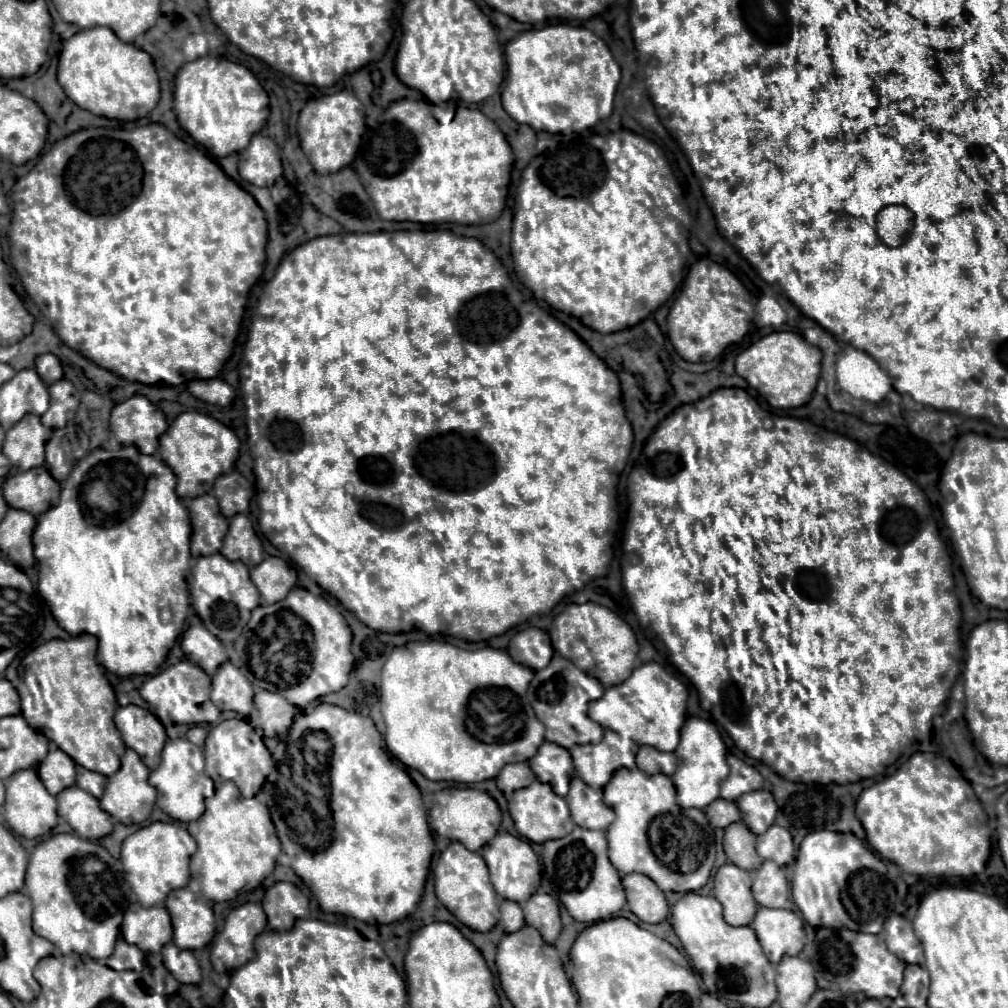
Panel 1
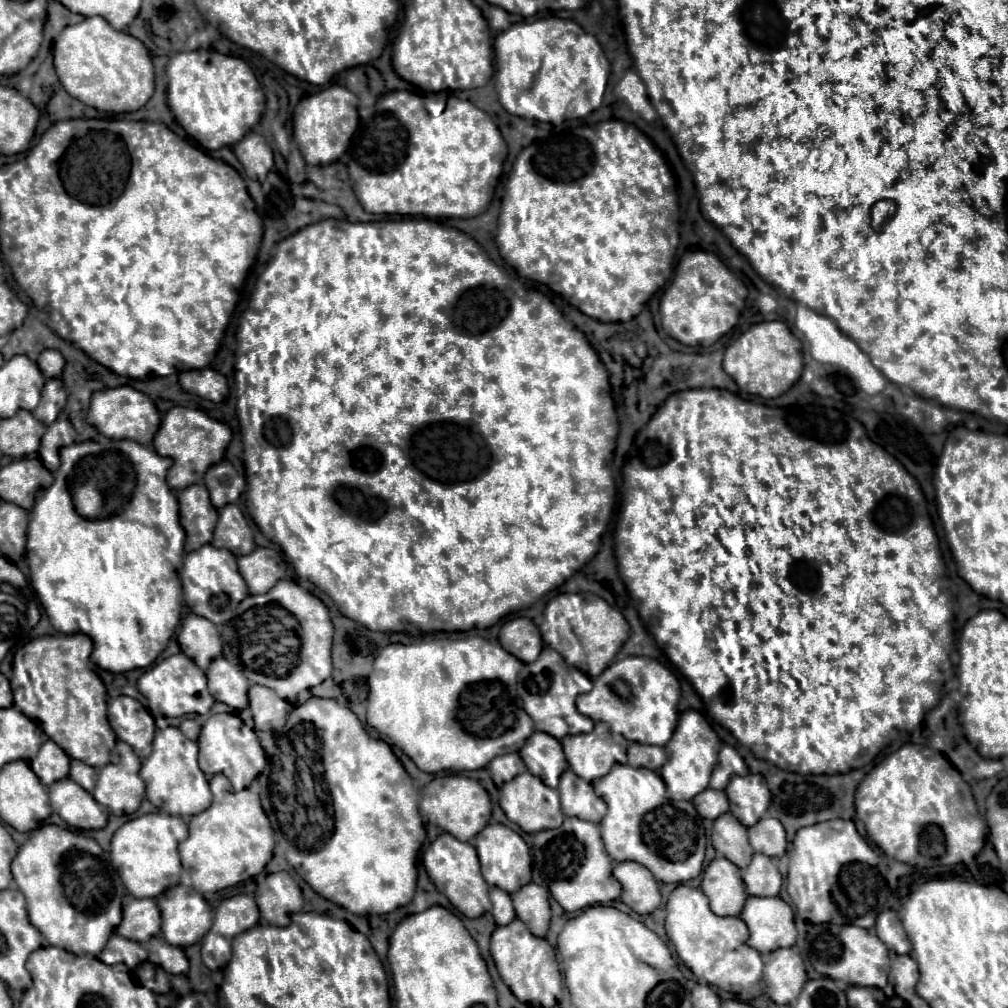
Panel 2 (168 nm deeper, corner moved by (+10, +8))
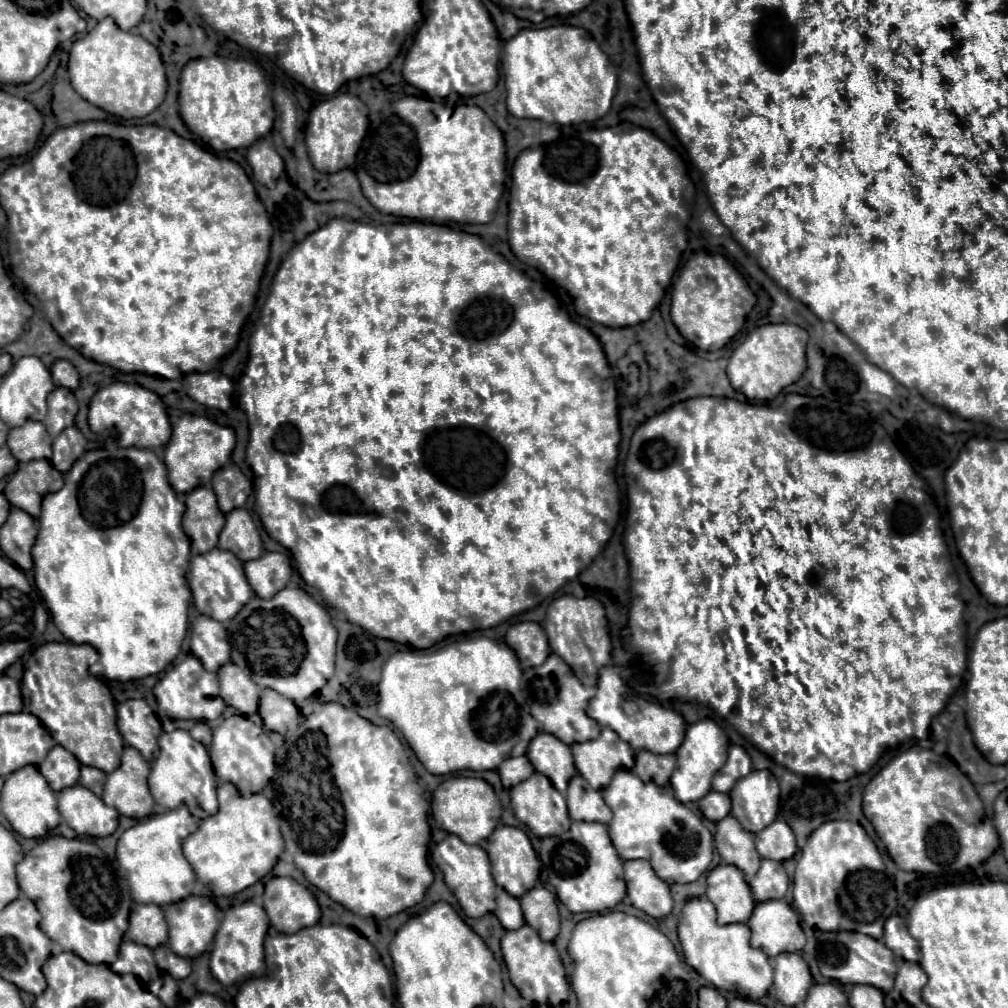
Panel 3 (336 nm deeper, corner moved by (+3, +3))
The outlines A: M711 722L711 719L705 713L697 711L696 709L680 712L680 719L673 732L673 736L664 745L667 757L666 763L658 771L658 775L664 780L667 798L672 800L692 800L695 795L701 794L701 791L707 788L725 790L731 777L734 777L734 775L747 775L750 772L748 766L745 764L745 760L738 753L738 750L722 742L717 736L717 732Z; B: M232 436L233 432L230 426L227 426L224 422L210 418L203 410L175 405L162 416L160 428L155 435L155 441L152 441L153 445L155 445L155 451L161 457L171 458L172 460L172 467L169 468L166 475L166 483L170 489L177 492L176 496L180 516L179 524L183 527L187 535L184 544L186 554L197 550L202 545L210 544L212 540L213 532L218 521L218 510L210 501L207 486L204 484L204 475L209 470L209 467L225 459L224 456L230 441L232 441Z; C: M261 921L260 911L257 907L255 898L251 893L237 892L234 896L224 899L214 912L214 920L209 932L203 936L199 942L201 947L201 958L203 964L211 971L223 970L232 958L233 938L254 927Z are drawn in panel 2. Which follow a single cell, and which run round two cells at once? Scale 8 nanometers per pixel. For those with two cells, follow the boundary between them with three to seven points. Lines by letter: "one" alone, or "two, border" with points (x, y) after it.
A: two, border (723, 743), (718, 751), (716, 763), (710, 774), (709, 787)
B: two, border (203, 484), (193, 483), (176, 491)
C: one

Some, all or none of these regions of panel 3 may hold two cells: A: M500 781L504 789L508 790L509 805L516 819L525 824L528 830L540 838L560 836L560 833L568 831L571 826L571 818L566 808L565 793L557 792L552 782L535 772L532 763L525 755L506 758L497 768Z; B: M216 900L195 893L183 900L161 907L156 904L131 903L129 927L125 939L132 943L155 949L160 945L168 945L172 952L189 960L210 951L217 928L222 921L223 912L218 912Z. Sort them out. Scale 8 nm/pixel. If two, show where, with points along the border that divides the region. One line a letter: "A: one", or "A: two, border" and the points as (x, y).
A: two, border (534, 770), (527, 778), (507, 789)
B: two, border (163, 907), (162, 910), (168, 930), (167, 944)

